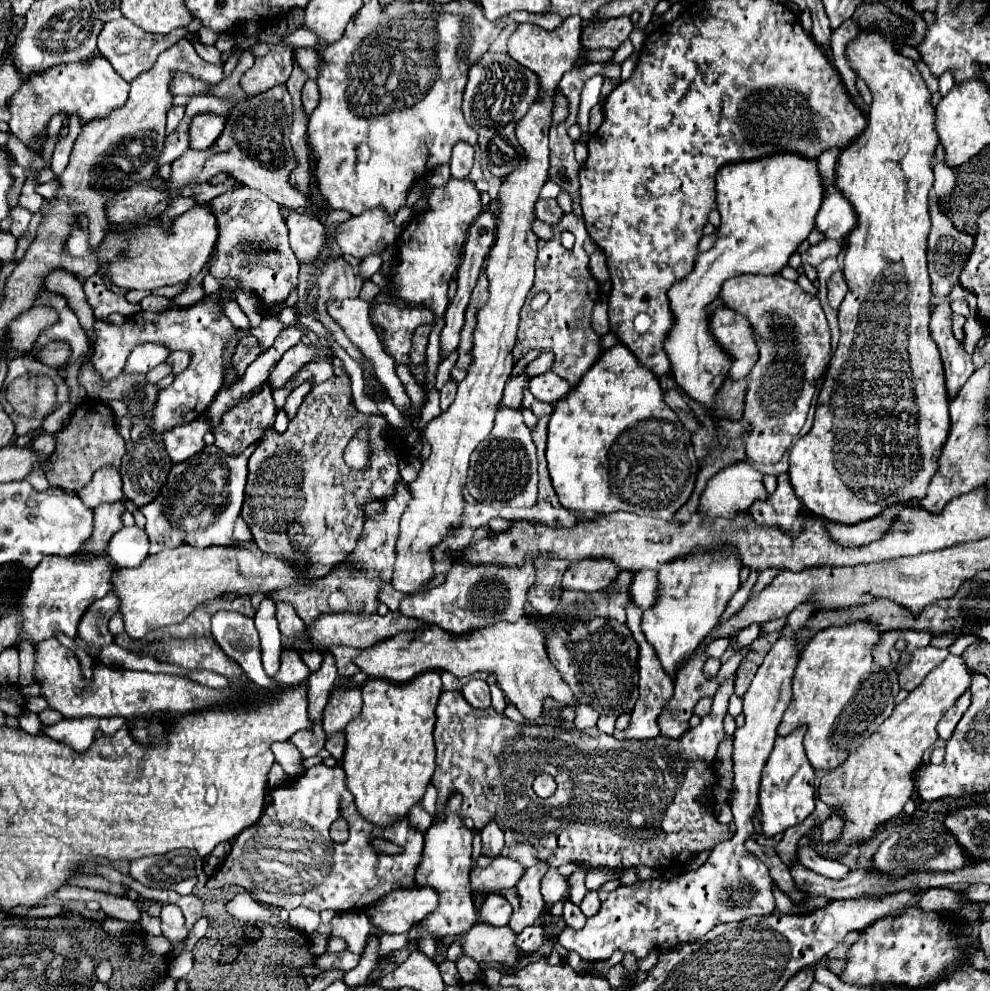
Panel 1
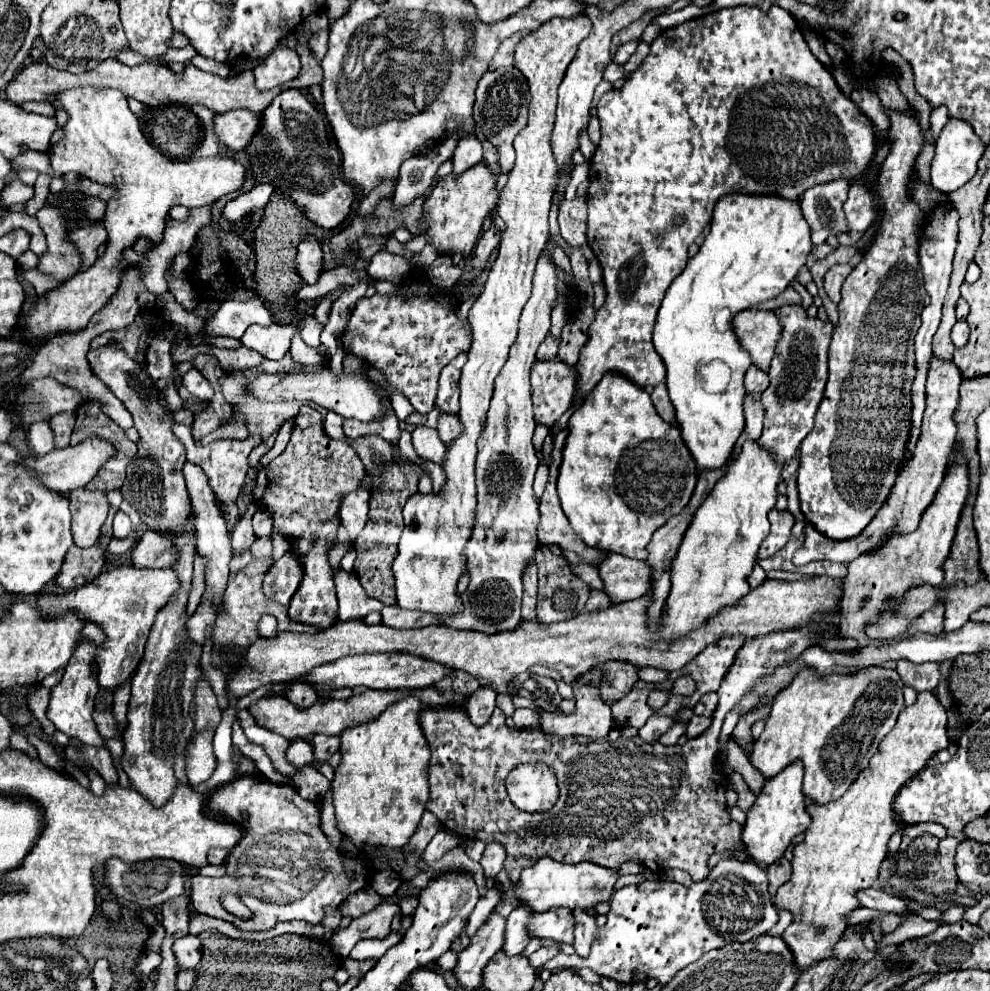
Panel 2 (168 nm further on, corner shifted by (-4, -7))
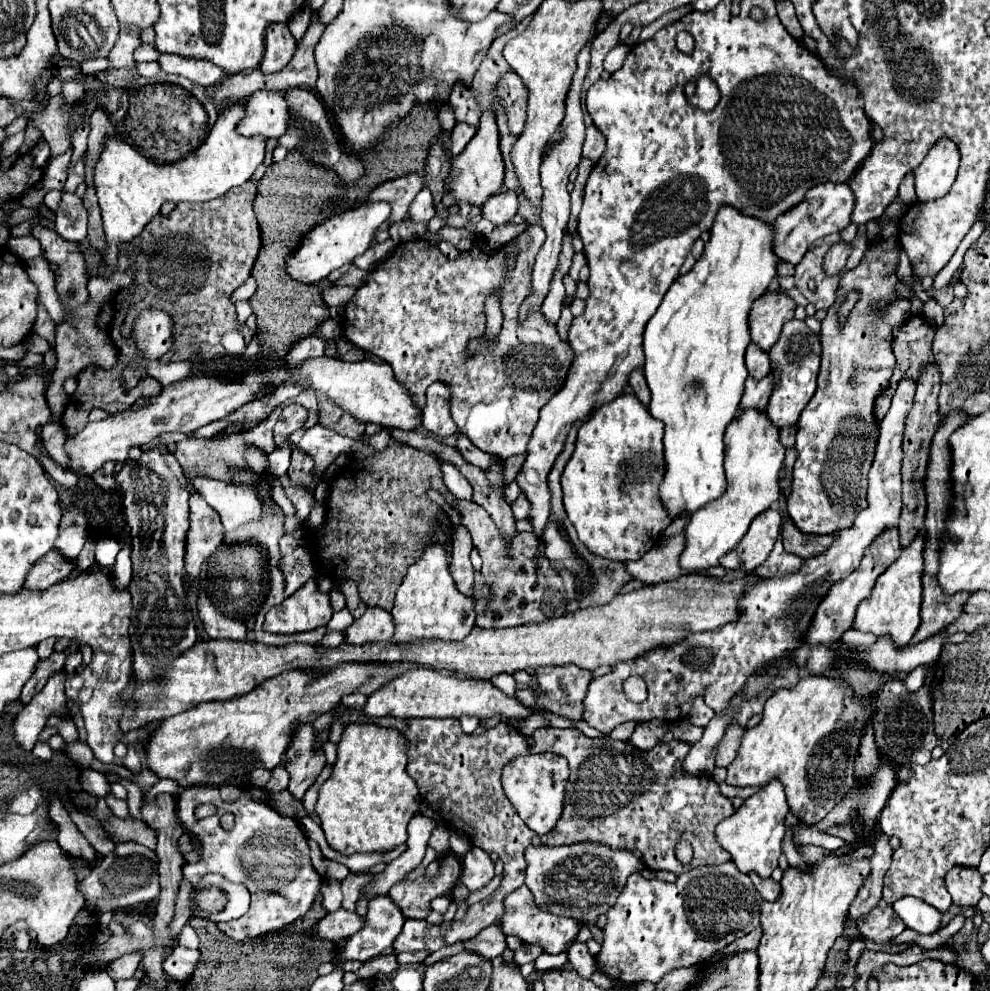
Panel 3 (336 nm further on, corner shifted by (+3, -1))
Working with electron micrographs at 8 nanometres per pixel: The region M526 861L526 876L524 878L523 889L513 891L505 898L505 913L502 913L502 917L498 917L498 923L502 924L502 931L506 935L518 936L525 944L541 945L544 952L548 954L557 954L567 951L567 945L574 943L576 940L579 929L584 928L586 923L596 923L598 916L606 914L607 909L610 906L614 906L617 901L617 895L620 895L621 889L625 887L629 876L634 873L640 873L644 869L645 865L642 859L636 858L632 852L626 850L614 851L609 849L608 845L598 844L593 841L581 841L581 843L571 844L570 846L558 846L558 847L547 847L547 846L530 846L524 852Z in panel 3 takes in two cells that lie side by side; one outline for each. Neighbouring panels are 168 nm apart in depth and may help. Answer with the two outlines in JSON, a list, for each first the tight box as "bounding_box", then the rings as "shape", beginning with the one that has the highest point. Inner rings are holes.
[{"bounding_box":[523,841,645,924],"shape":[[[581,841],[570,846],[530,846],[524,852],[526,876],[523,888],[534,896],[536,905],[554,915],[573,918],[580,924],[596,923],[598,916],[614,906],[617,895],[629,876],[640,873],[645,865],[626,850],[614,851],[608,845]]]},{"bounding_box":[498,888,583,954],"shape":[[[526,888],[513,891],[505,898],[505,913],[498,917],[498,923],[502,924],[502,931],[506,935],[518,936],[525,944],[541,945],[544,952],[548,954],[557,954],[567,951],[567,945],[574,943],[579,929],[583,929],[583,924],[579,921],[554,915],[552,912],[545,912],[536,905],[534,896]]]}]

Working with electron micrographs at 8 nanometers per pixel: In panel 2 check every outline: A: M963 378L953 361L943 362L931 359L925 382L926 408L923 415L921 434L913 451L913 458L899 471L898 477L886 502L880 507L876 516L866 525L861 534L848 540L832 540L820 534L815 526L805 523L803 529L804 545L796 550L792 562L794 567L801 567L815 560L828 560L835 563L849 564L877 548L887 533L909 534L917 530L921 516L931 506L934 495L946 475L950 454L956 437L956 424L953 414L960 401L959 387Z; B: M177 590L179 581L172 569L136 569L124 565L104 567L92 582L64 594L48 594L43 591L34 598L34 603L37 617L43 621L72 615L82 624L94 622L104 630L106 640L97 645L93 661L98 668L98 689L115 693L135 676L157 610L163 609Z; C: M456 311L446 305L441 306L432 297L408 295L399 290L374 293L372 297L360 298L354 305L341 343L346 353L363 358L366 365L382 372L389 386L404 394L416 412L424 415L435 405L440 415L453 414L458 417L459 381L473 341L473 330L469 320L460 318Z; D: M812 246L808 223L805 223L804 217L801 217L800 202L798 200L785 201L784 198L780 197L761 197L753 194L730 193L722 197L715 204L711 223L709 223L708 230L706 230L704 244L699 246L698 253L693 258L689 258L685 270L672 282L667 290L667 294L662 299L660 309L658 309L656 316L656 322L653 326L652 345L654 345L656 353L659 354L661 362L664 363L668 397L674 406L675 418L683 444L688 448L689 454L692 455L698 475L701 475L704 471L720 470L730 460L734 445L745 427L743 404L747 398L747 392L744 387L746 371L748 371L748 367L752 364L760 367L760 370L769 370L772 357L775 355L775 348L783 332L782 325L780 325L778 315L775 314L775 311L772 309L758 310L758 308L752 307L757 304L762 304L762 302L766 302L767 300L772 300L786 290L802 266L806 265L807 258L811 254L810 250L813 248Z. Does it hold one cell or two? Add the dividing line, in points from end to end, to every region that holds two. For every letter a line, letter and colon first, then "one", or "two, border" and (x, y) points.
A: one
B: one
C: two, border (466, 353), (458, 353), (439, 372), (436, 380), (435, 404)
D: two, border (751, 308), (740, 311), (733, 318), (732, 325), (739, 343), (753, 363)

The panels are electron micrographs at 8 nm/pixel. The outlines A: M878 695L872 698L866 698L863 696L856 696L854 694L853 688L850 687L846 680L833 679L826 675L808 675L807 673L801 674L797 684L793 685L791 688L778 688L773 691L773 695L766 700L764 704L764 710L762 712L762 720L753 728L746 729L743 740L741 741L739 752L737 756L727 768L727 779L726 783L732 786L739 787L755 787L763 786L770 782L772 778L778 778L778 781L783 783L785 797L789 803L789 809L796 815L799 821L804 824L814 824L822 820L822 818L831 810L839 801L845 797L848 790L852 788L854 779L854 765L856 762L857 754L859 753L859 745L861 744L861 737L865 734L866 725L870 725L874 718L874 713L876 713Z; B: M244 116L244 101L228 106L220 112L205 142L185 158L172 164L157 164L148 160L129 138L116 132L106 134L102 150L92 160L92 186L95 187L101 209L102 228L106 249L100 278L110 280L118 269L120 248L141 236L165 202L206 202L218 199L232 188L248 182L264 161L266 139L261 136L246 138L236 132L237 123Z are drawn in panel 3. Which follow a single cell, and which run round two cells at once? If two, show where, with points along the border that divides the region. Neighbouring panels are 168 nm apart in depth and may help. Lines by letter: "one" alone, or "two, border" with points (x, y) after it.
A: one
B: one

